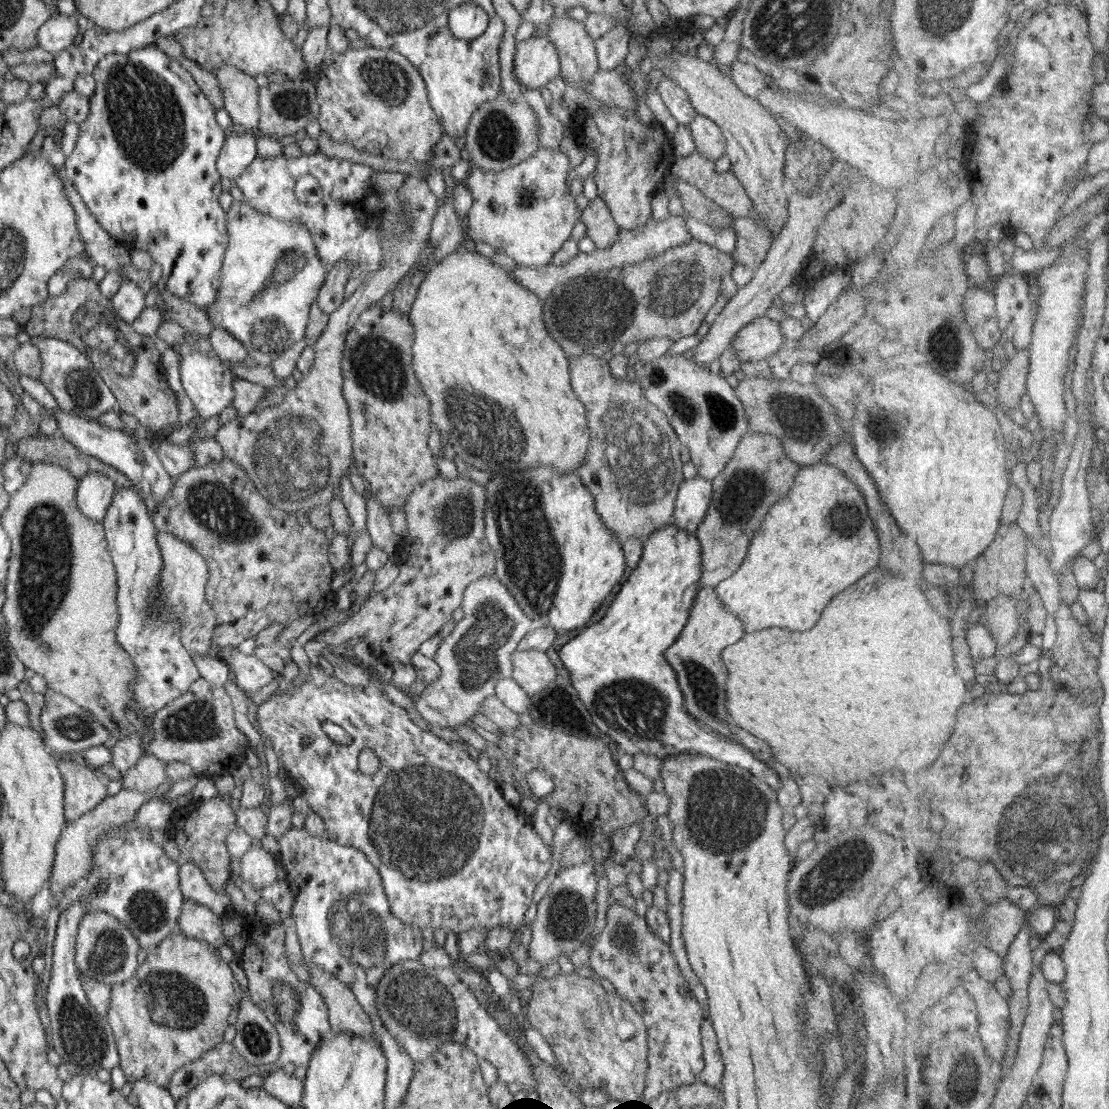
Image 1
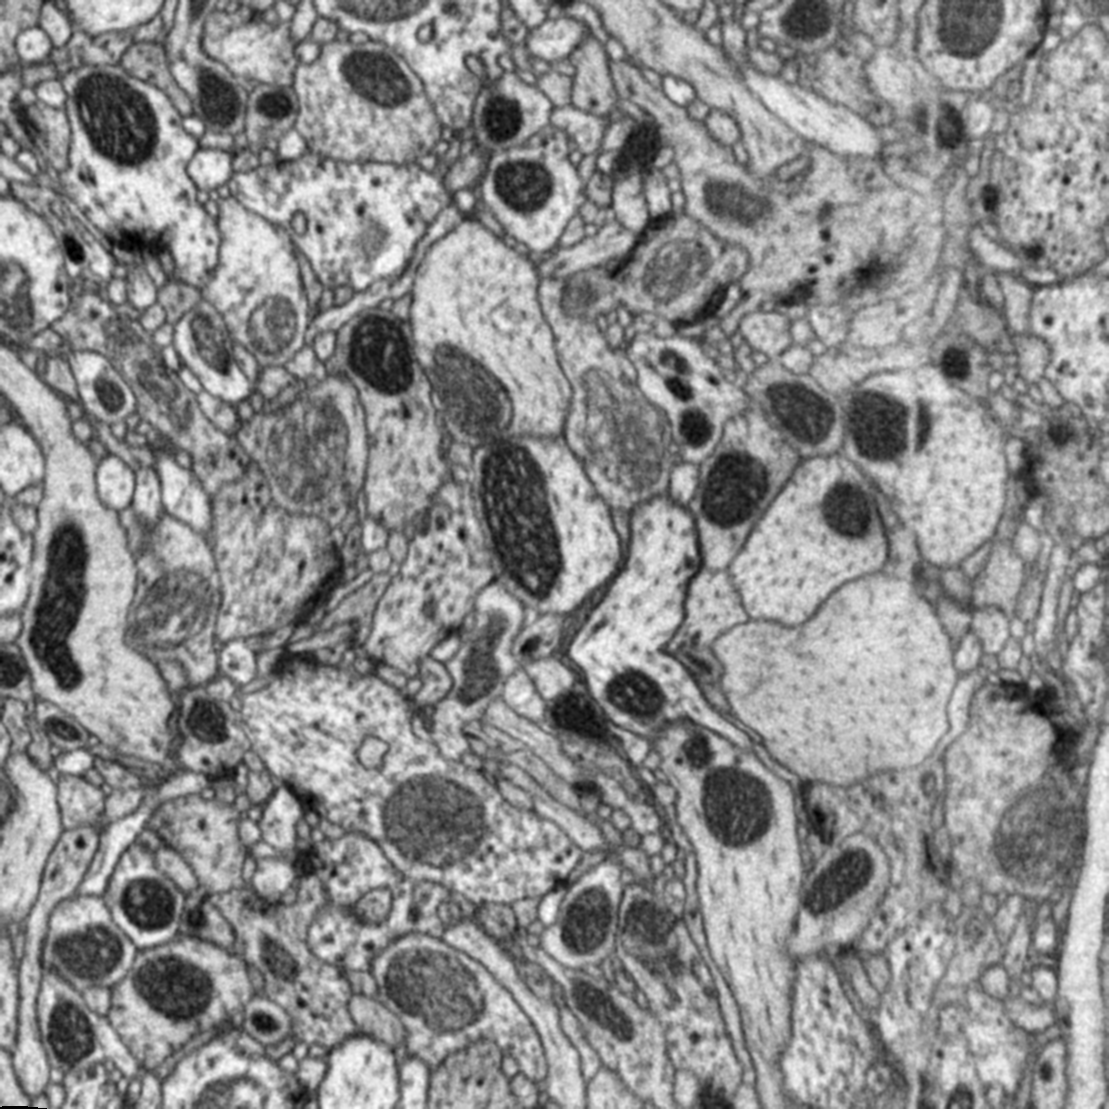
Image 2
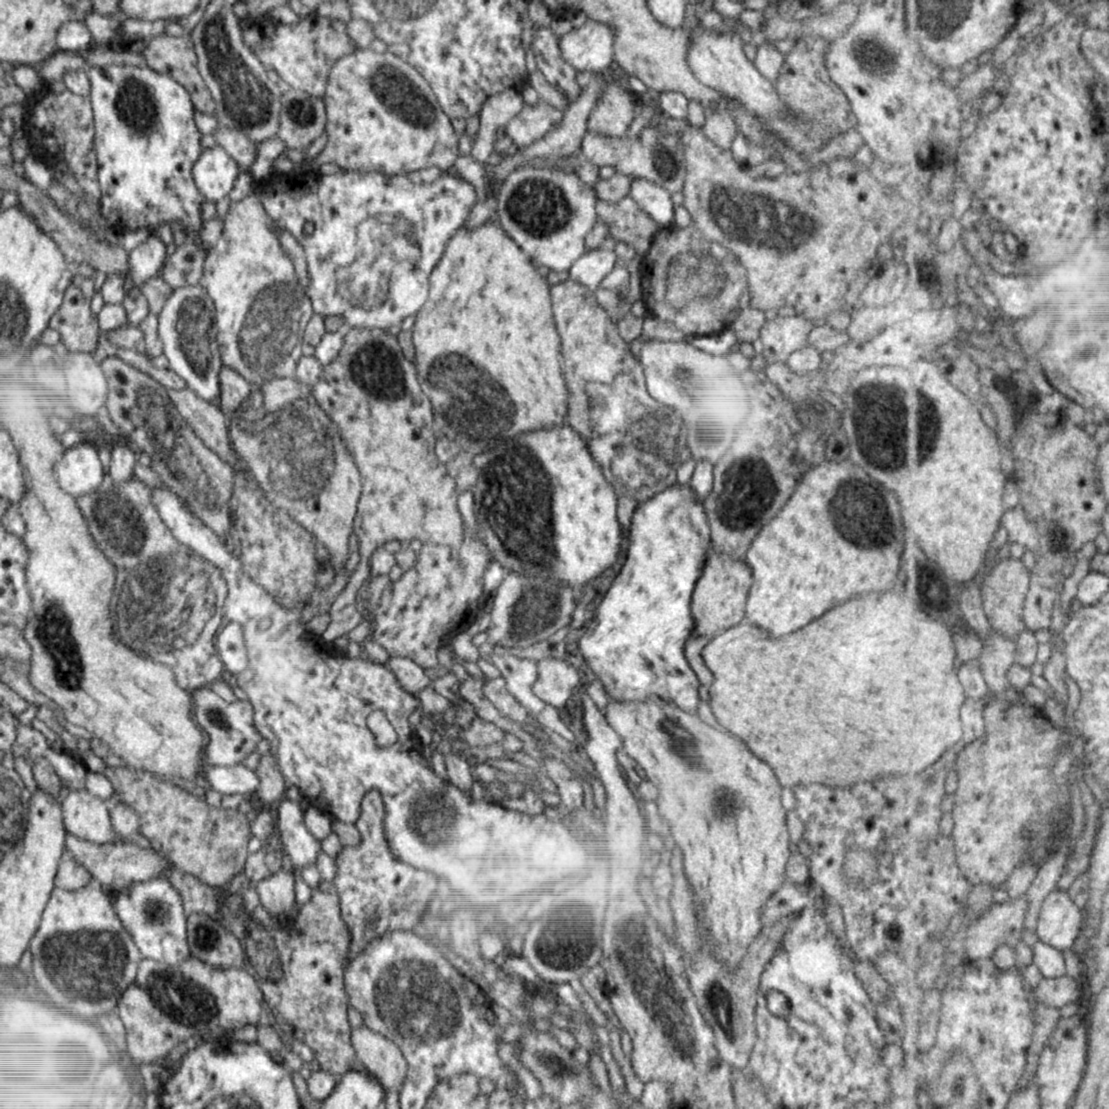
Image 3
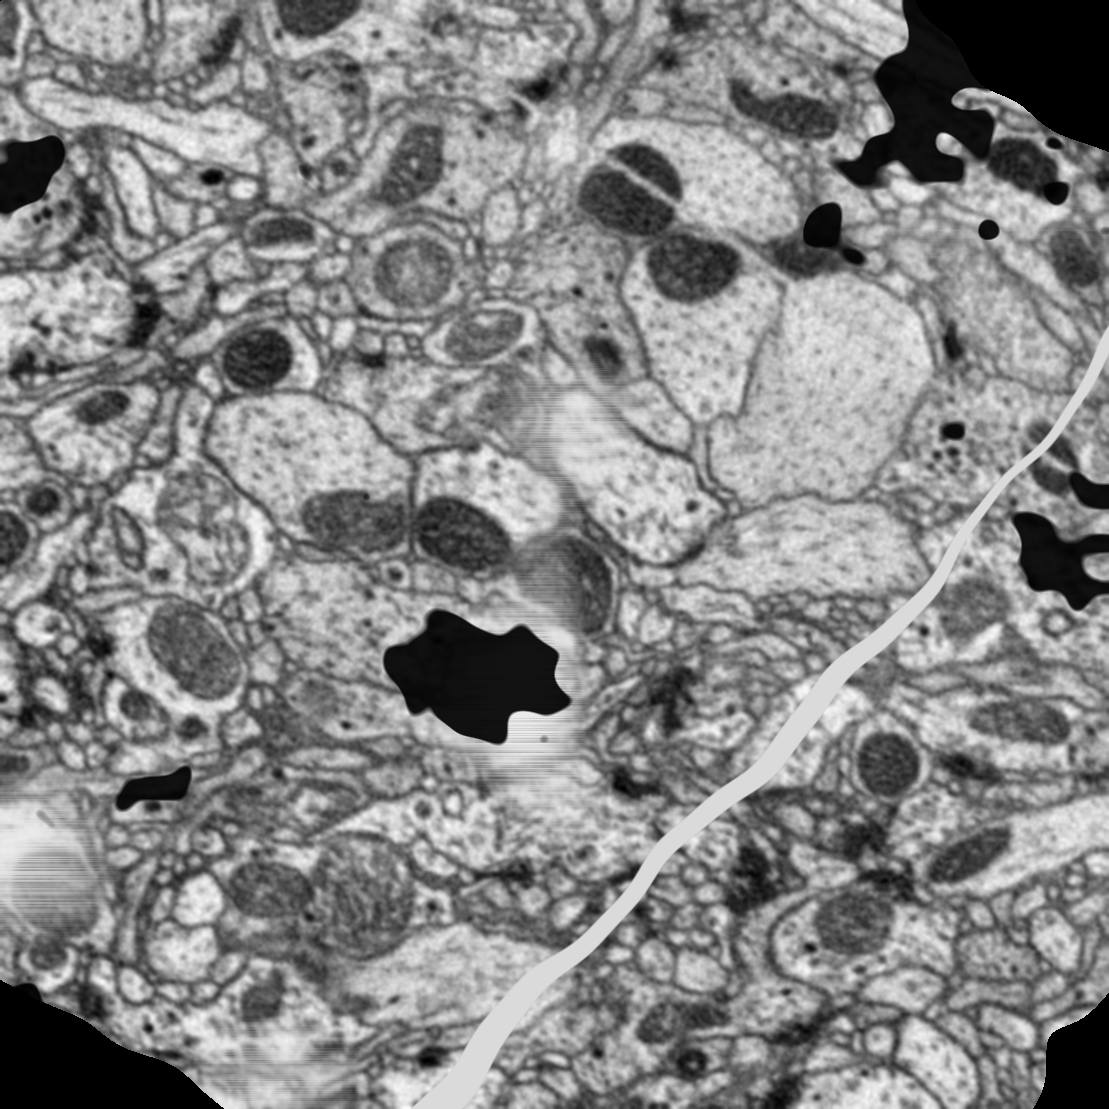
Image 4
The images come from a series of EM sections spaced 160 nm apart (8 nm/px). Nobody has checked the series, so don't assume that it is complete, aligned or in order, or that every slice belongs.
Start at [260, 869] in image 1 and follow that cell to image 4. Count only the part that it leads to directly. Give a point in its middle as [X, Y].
[696, 970]

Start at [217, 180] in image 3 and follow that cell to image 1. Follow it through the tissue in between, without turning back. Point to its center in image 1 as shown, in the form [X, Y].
[238, 152]

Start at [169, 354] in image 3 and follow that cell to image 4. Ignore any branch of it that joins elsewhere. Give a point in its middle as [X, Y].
[135, 715]

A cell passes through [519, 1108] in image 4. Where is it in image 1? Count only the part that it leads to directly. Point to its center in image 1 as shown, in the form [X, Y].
[84, 792]

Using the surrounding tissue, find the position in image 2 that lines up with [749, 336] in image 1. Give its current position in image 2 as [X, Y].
[741, 330]

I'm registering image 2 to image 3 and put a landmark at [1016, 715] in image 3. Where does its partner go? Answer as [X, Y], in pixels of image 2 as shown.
[1008, 710]

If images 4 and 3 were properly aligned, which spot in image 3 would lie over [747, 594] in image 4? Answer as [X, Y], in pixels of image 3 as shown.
[628, 746]

